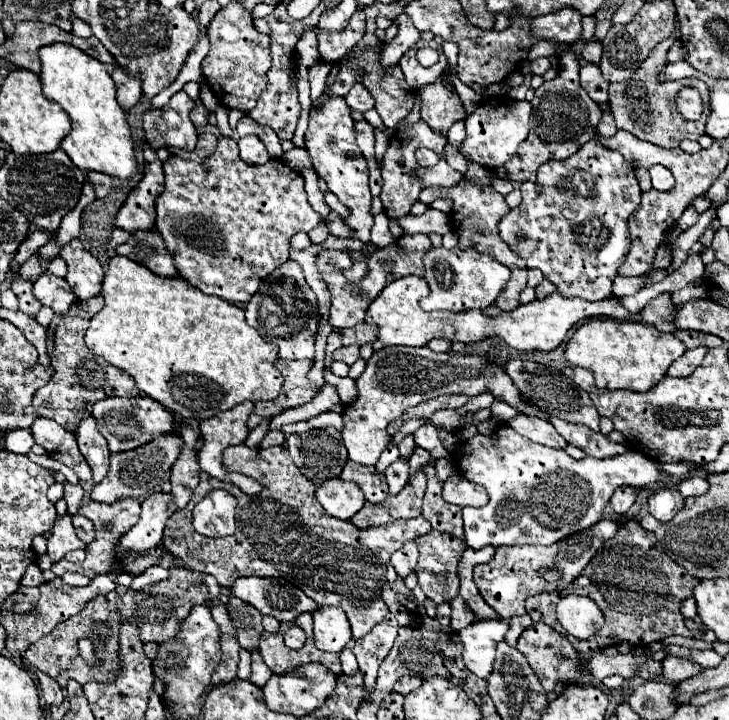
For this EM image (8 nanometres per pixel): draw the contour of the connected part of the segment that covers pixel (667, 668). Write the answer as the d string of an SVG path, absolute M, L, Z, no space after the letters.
M668 655L662 661L662 679L668 683L682 683L684 679L698 675L700 671L702 671L702 667L690 659Z

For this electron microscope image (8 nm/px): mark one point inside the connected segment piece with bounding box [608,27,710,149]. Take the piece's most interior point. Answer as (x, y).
(643, 106)

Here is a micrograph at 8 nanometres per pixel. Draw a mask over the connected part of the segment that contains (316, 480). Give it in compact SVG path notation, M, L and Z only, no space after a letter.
M332 427L308 431L306 435L290 435L286 449L302 475L314 485L340 477L344 463L348 461L342 433Z

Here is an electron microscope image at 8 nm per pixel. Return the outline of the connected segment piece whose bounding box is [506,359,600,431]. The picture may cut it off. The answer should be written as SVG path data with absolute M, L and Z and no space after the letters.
M510 359L506 363L506 373L512 379L512 383L520 389L520 395L526 403L534 405L536 409L552 415L552 417L560 417L568 423L580 423L590 427L592 431L600 431L598 423L600 423L600 415L596 411L596 407L592 405L588 393L580 387L576 387L576 383L572 383L572 379L568 379L562 371L554 369L554 367L546 367L534 361L520 361L520 359Z

